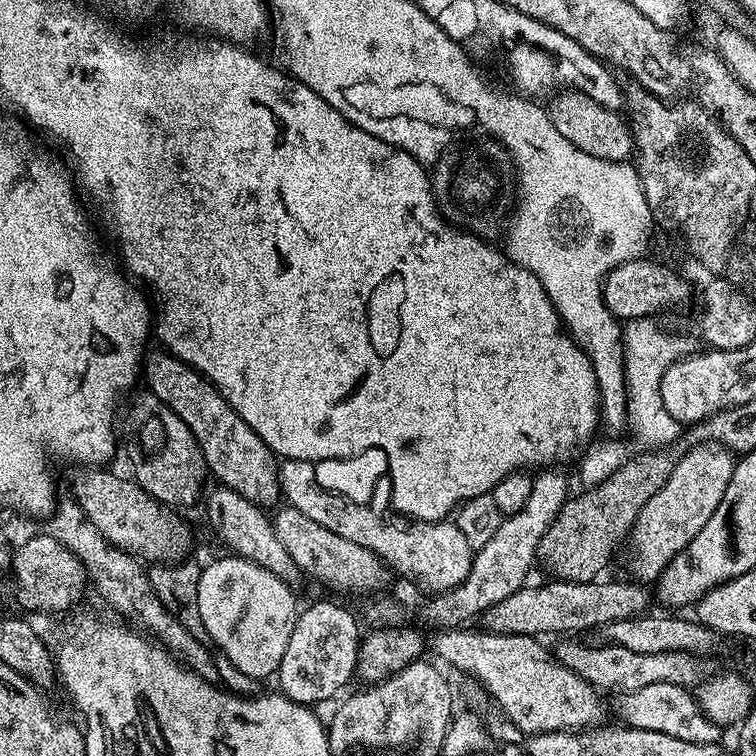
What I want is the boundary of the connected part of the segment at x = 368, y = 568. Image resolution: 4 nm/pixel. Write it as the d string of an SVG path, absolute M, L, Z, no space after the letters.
M277 507L276 516L271 517L274 534L278 534L278 542L286 546L286 554L294 558L301 573L325 580L332 588L345 588L348 592L376 594L387 589L384 587L388 584L390 572L375 552L366 550L366 546L358 546L358 542L350 542L350 538L342 538L342 534L334 534L334 530L326 530L326 526L318 526L318 522L306 518L302 510L283 507Z

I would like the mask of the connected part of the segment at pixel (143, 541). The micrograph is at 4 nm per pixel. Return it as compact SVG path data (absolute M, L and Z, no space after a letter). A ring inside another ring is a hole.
M88 466L72 480L72 492L80 509L104 538L141 562L179 562L189 555L192 532L175 516L169 505L160 503L131 478L123 480L103 467Z

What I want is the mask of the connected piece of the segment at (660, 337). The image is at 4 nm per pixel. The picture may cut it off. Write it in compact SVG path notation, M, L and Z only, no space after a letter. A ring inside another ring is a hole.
M645 318L642 320L630 320L627 321L623 325L622 328L622 335L624 338L624 385L628 387L628 408L626 411L627 419L632 419L632 432L636 435L636 440L640 443L639 447L644 450L656 450L659 449L661 446L672 446L675 445L677 442L676 439L681 439L682 436L682 425L675 420L673 416L669 414L666 410L666 406L662 406L662 390L660 387L662 386L662 374L666 374L666 370L672 365L674 362L678 362L683 358L683 356L690 356L694 351L694 345L691 344L690 341L687 340L684 336L675 336L672 332L663 332L662 329L659 328L658 325L655 324L655 319L652 318Z

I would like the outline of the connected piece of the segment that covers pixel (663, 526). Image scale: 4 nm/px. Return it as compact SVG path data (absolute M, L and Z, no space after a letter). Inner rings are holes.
M719 442L698 444L687 449L689 452L677 459L670 478L642 506L638 518L632 523L632 572L639 583L648 586L660 579L660 574L672 559L692 541L694 534L710 522L710 514L718 510L734 467L733 453Z

